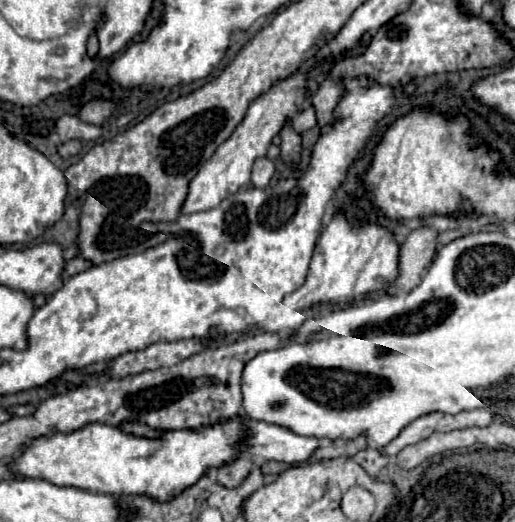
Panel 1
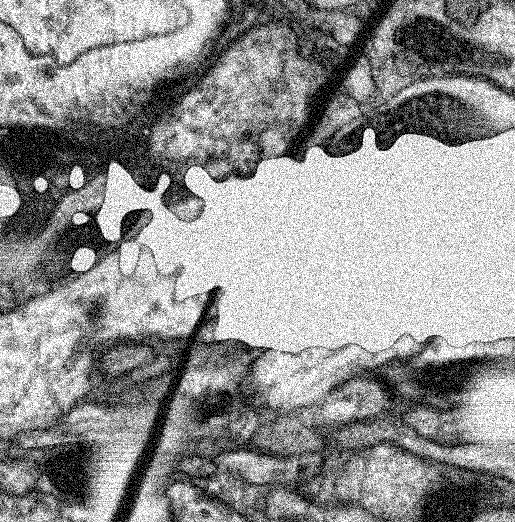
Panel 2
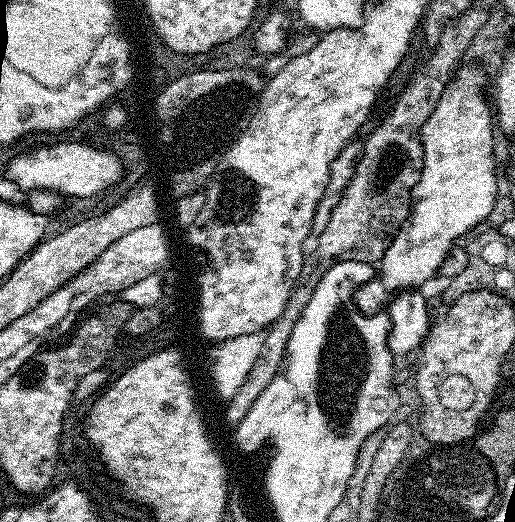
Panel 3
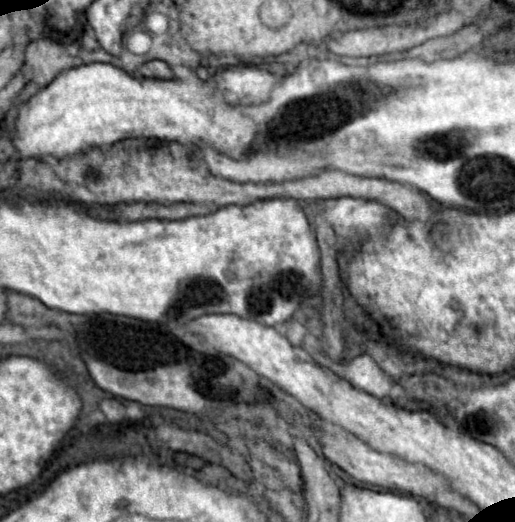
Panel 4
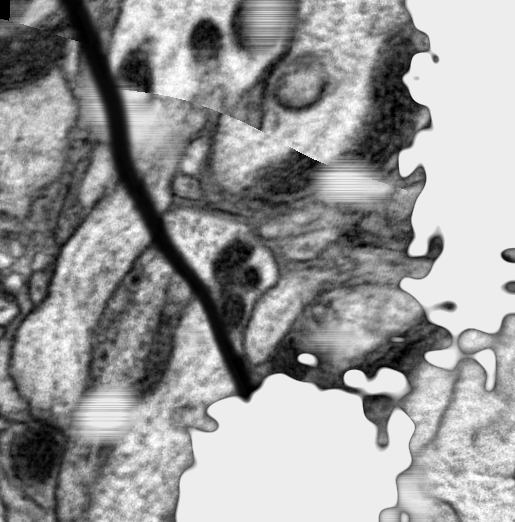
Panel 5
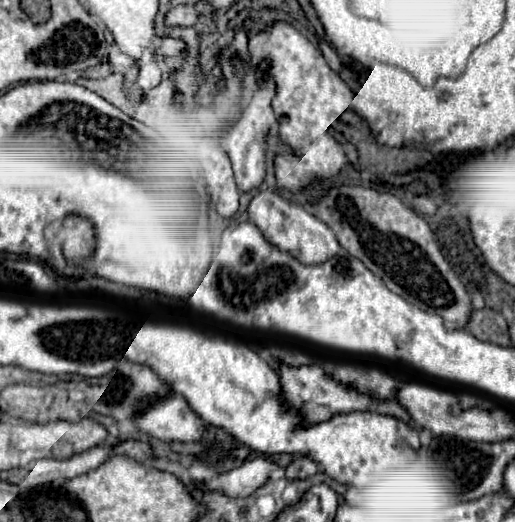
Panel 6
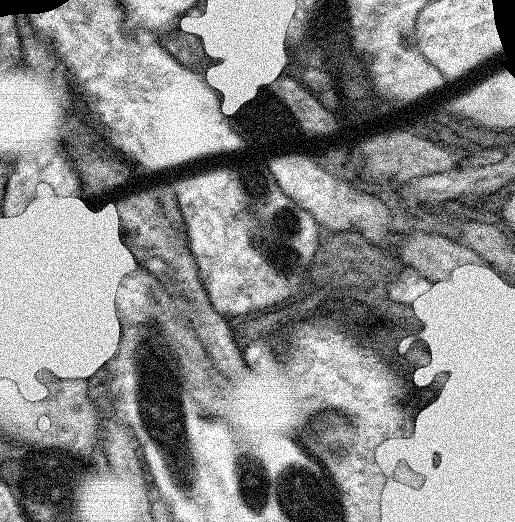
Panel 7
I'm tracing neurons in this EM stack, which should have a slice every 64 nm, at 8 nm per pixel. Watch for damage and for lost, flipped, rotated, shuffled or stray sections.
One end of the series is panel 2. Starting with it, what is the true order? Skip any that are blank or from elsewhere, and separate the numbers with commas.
2, 6, 5, 7, 4, 3, 1

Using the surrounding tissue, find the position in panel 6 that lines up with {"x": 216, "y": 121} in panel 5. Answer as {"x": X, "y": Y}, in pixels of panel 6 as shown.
{"x": 119, "y": 284}

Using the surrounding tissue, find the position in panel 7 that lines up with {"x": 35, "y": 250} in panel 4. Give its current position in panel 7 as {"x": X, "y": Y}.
{"x": 141, "y": 92}

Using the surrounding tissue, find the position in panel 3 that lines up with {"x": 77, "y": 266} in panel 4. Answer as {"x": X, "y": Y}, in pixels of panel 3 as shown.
{"x": 316, "y": 103}

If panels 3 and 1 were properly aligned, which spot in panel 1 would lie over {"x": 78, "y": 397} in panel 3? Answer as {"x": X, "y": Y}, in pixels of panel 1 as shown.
{"x": 420, "y": 78}

